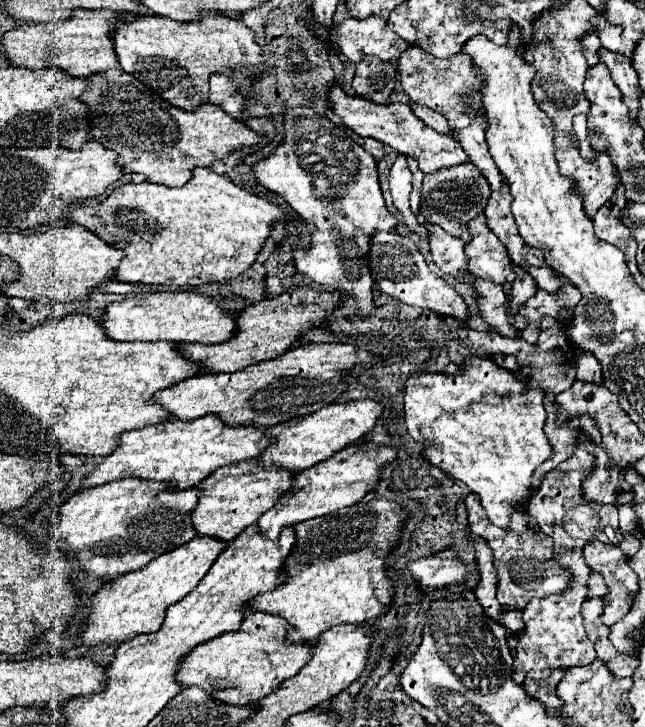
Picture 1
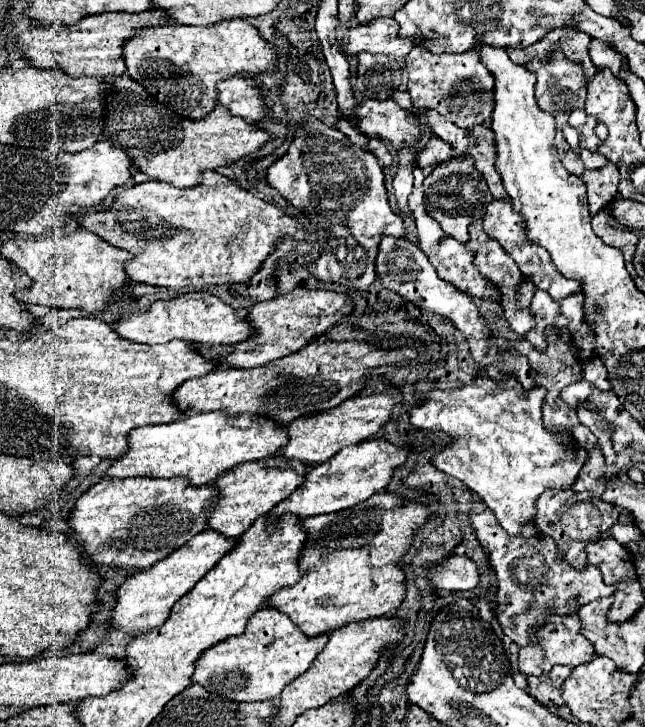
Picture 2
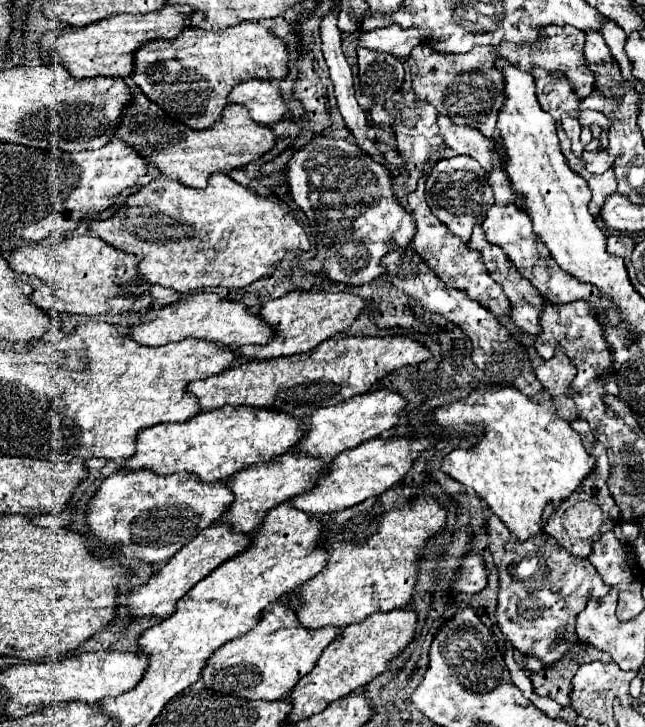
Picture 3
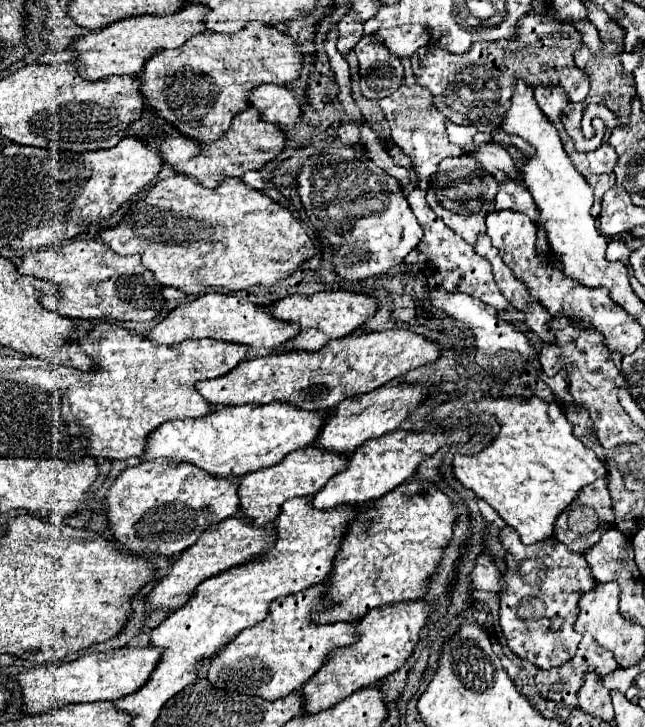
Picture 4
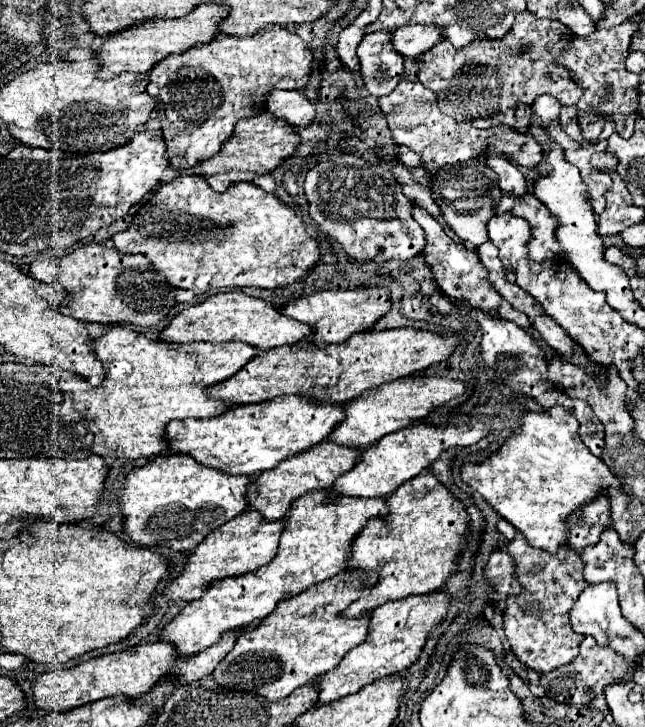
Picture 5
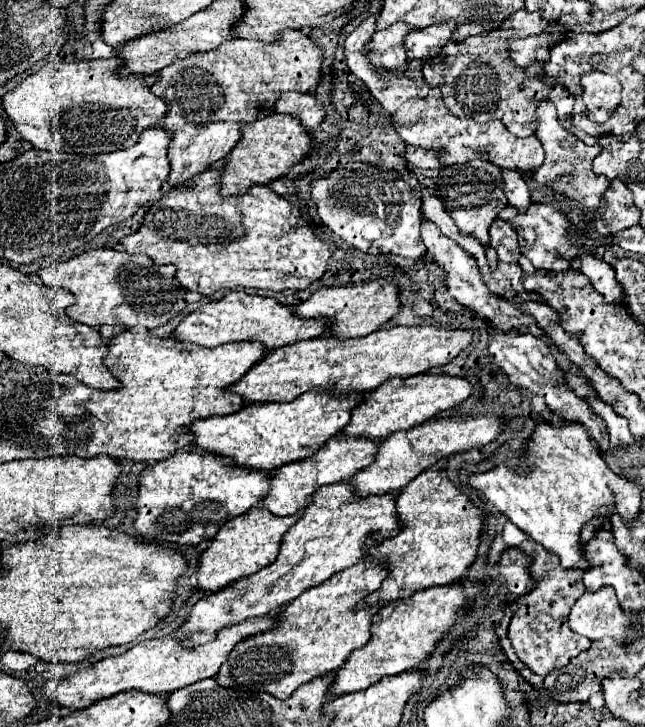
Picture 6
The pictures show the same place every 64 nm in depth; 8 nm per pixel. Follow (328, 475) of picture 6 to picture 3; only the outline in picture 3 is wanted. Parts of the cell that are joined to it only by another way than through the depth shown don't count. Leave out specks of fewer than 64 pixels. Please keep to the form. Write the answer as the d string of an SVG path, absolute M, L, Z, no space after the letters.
M280 454L272 458L270 462L264 464L252 464L252 468L244 468L244 472L236 472L232 480L226 480L226 486L234 494L234 502L230 508L218 518L220 524L228 524L232 532L244 532L250 534L256 526L262 524L262 518L266 512L288 498L308 490L314 486L314 480L320 470L326 470L328 464L318 460L318 458L308 458L308 456L296 456L296 454Z

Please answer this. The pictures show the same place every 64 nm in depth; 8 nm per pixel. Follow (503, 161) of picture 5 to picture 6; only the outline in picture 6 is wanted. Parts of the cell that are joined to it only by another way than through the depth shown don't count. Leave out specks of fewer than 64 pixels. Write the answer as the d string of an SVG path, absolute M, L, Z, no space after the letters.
M504 168L502 170L502 180L504 180L504 194L506 194L508 202L512 206L516 206L518 210L528 208L528 204L530 204L530 190L528 190L528 184L524 182L522 174L516 172L516 170Z

